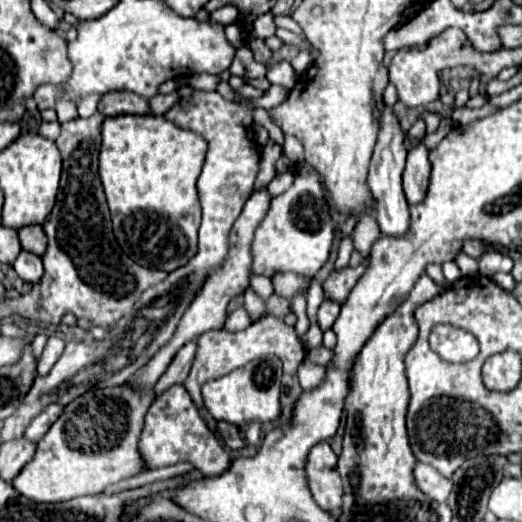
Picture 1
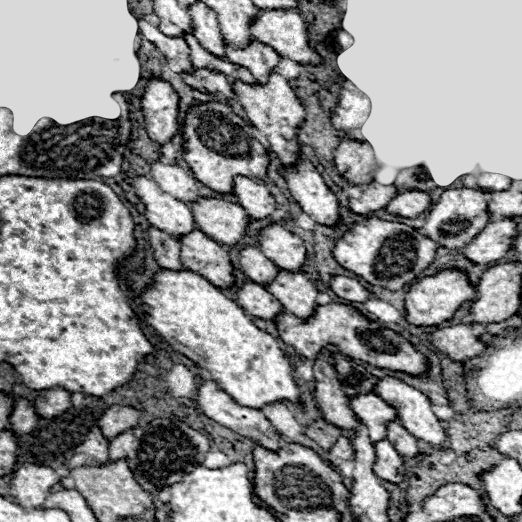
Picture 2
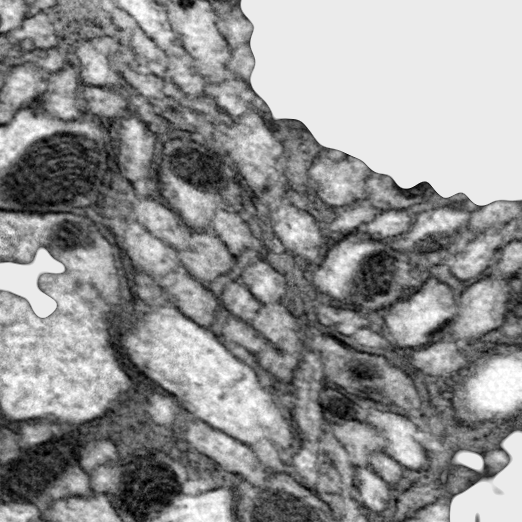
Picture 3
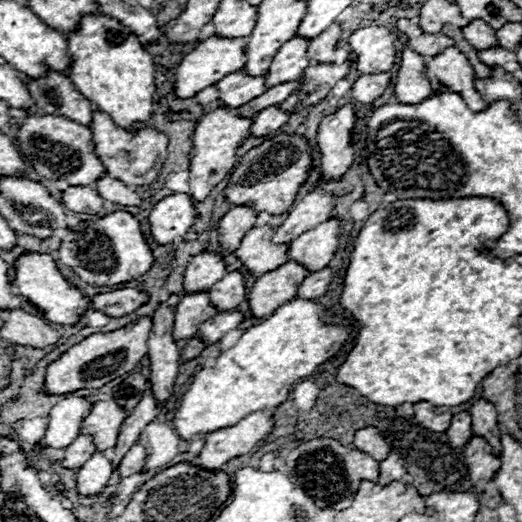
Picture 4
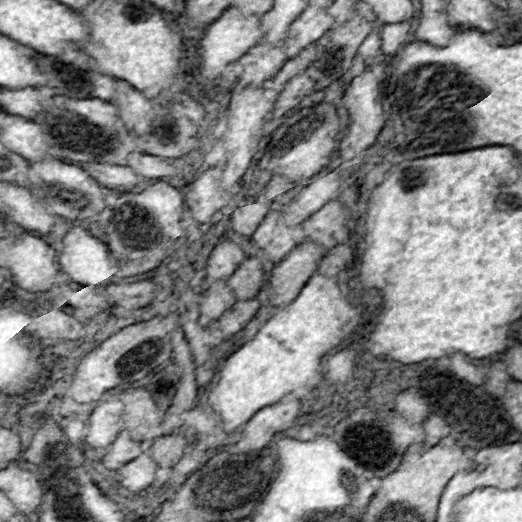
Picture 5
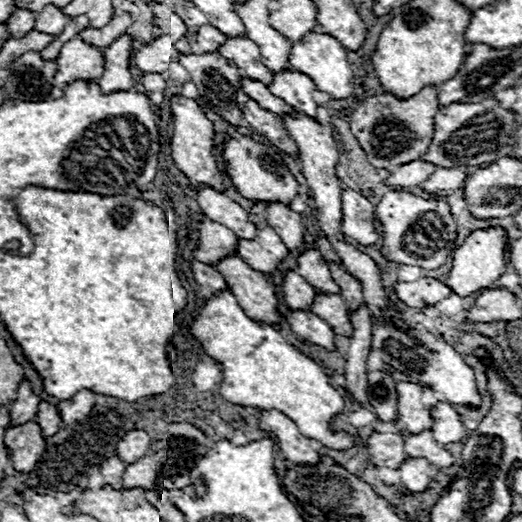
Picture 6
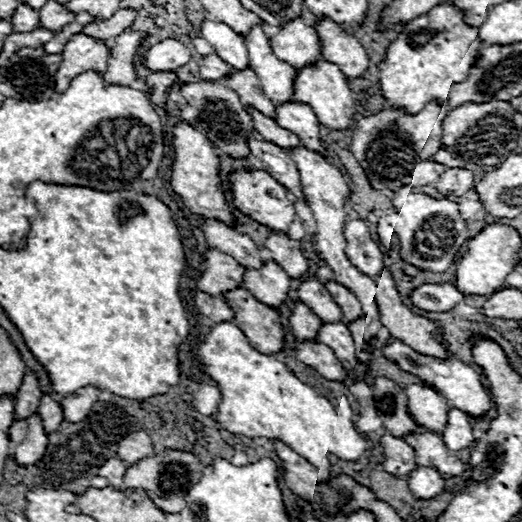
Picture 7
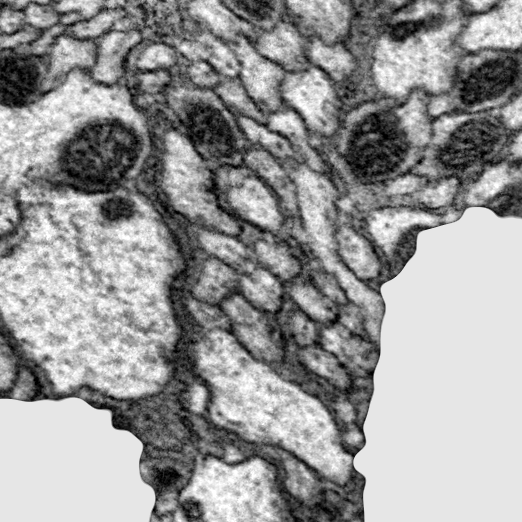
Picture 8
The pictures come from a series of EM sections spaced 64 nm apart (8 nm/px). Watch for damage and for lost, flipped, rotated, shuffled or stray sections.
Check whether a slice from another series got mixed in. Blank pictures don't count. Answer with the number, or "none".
1

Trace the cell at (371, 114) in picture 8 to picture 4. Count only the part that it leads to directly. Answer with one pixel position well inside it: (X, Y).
(136, 158)

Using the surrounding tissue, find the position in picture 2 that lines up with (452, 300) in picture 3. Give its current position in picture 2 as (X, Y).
(479, 279)

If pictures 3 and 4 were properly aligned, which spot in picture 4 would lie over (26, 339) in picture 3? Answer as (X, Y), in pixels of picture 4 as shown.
(450, 326)

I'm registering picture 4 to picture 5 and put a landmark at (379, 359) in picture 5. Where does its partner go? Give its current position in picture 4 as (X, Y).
(339, 395)

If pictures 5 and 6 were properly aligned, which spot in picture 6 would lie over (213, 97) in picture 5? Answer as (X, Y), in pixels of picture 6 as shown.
(335, 111)

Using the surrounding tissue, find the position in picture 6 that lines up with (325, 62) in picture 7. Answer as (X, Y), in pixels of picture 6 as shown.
(329, 40)

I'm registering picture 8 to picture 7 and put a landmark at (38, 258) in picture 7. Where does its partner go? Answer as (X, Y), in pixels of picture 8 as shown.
(23, 261)

